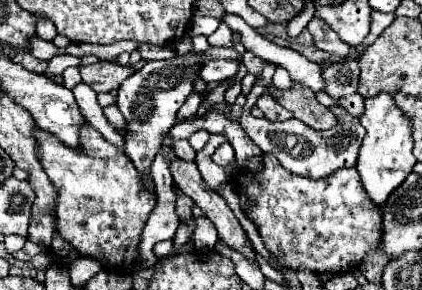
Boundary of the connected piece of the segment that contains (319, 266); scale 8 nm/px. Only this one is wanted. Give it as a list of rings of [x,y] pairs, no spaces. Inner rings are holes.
[[[264,154],[262,171],[242,171],[232,187],[240,195],[242,211],[256,225],[264,245],[284,265],[310,269],[314,273],[348,273],[358,269],[362,257],[378,247],[382,235],[382,217],[364,193],[356,169],[338,169],[336,173],[312,181],[288,173],[274,155]]]

